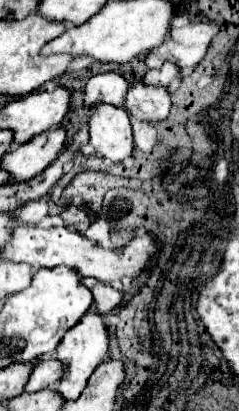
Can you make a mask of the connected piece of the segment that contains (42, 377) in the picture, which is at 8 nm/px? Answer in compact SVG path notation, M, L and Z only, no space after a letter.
M57 358L41 360L31 372L29 382L25 386L25 392L37 392L37 390L43 390L43 388L55 388L55 384L61 382L63 374L65 374L63 364L57 362Z

